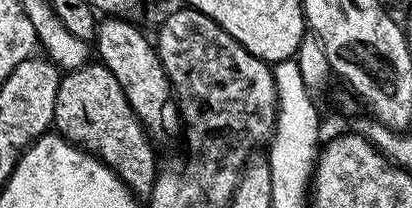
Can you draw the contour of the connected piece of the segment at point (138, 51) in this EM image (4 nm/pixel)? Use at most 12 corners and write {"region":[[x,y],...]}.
{"region":[[119,16],[97,21],[95,52],[150,137],[179,109],[154,41]]}

